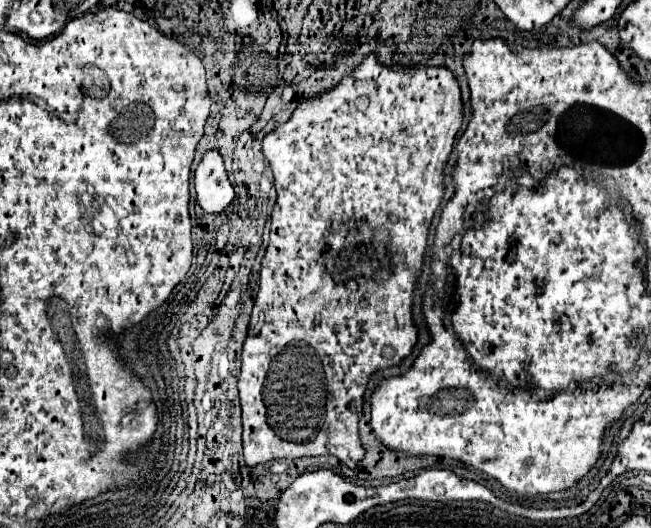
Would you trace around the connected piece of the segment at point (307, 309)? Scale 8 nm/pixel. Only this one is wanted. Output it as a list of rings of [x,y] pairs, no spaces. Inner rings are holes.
[[[375,56],[365,58],[359,68],[343,78],[339,86],[319,98],[311,98],[299,104],[299,108],[293,112],[289,122],[281,124],[277,130],[267,134],[263,138],[263,154],[271,164],[273,176],[275,176],[275,188],[277,188],[277,204],[273,210],[273,224],[271,224],[271,240],[261,264],[259,272],[259,292],[255,298],[253,314],[251,314],[251,324],[249,324],[249,334],[243,344],[243,364],[241,364],[241,376],[239,376],[239,398],[241,398],[241,408],[243,408],[243,454],[245,454],[245,464],[247,466],[257,466],[275,458],[283,458],[283,452],[287,452],[287,458],[305,458],[305,456],[323,456],[323,454],[333,454],[341,462],[345,462],[349,468],[355,468],[355,464],[365,456],[365,450],[359,442],[359,416],[361,416],[361,406],[363,406],[363,392],[369,382],[369,374],[395,366],[405,358],[415,340],[417,340],[417,328],[413,326],[412,305],[413,305],[413,284],[417,276],[421,274],[421,264],[423,264],[423,254],[425,254],[425,240],[427,240],[427,230],[431,224],[431,218],[435,210],[441,204],[443,198],[443,180],[441,180],[441,162],[447,160],[451,148],[453,148],[453,138],[457,130],[461,128],[461,92],[457,86],[457,80],[453,74],[449,74],[447,68],[425,68],[421,72],[415,70],[405,70],[405,72],[393,72],[385,66],[381,66]],[[389,214],[405,214],[405,218],[399,218],[395,224],[391,222]],[[343,224],[349,224],[357,230],[361,226],[367,226],[371,230],[371,238],[357,244],[353,252],[365,252],[369,258],[385,258],[391,254],[389,262],[385,268],[375,268],[371,276],[357,276],[357,278],[343,278],[335,280],[333,274],[325,266],[325,252],[329,250],[329,234],[331,230],[339,230]],[[385,348],[393,350],[393,356],[387,358],[383,352]],[[287,428],[319,428],[315,438],[311,442],[291,442],[287,440]]]

